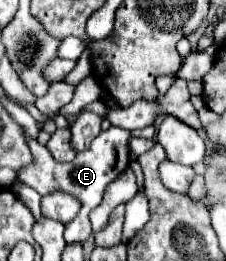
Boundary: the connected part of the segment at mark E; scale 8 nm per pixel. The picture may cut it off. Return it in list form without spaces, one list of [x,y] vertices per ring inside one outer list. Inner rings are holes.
[[[111,126],[107,130],[101,130],[101,134],[93,140],[91,148],[85,152],[79,152],[71,162],[61,164],[55,162],[55,158],[51,158],[49,150],[45,146],[41,146],[35,138],[31,138],[27,132],[25,140],[29,144],[29,150],[33,154],[33,160],[29,164],[25,164],[19,172],[17,172],[17,182],[31,186],[33,190],[37,190],[39,194],[49,194],[51,190],[67,190],[69,194],[73,194],[75,198],[81,200],[81,210],[75,216],[75,220],[71,220],[65,226],[65,240],[67,244],[85,244],[85,240],[93,234],[91,230],[91,222],[89,222],[89,212],[99,206],[101,198],[103,198],[103,190],[107,188],[107,184],[111,184],[127,166],[129,166],[129,148],[127,148],[127,140],[129,140],[129,132],[117,126]],[[117,152],[123,152],[121,156],[121,168],[117,164]]]

